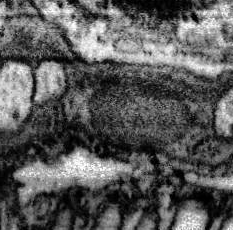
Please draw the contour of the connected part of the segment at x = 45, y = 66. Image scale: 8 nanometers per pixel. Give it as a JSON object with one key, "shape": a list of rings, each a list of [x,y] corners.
{"shape":[[[54,57],[38,61],[34,77],[36,77],[36,93],[34,93],[36,105],[44,105],[66,93],[66,69],[62,61]]]}

